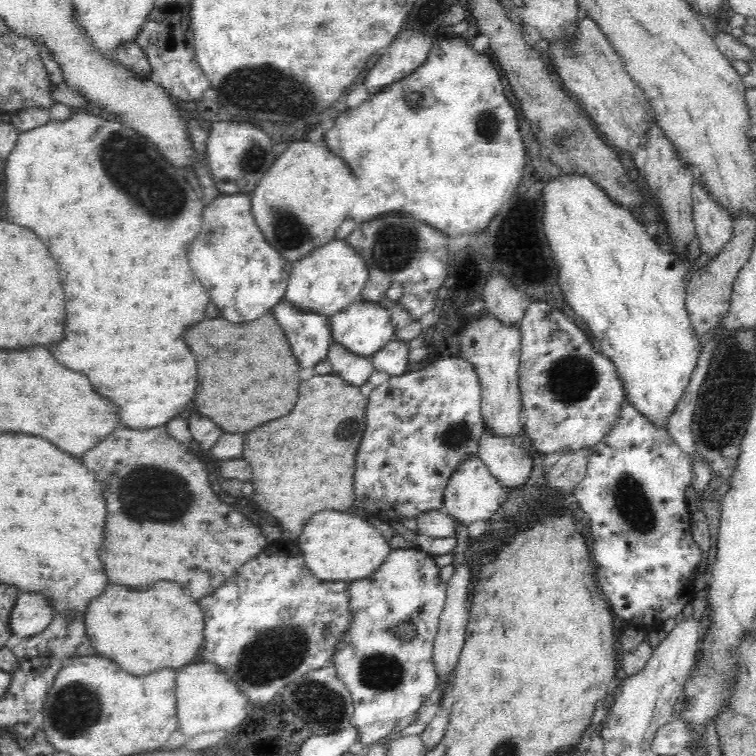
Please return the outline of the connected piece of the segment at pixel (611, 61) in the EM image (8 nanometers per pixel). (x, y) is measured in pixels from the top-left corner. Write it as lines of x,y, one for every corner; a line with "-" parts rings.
580,16
582,44
576,44
574,58
569,57
567,50
550,46
549,61
554,63
568,93
578,98
578,106
586,118
594,123
593,127
598,132
604,134
606,142
635,159
638,152
645,150
647,132
654,124
654,112
646,103
642,91
636,88
635,82
627,74
625,66
602,31
588,20
589,18

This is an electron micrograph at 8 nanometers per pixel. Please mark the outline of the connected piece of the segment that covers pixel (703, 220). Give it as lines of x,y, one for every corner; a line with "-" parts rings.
696,182
692,190
695,240
698,241
701,256
710,264
724,252
724,246
733,233
733,223
727,214
715,208
701,186

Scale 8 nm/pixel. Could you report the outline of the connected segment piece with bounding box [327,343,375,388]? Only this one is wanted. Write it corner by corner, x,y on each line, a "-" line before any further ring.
331,344
327,359
332,365
334,375
340,377
346,384
360,388
368,382
370,374
375,370
366,357
352,355
337,344

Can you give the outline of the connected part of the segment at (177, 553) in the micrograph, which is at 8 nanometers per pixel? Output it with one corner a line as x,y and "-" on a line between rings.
158,426
152,430
130,430
124,427
116,427
111,430
104,438
101,438
94,446
88,447
82,454
81,459
84,464
95,473
99,481
103,482
104,499
106,500
106,520
102,528
102,542
98,546
98,560
104,566
104,575
108,582
126,582
128,586
148,586
156,580
166,580
176,582
182,586
188,586
192,592
194,600
208,597
219,590
226,582
227,578
234,575
242,564
248,562
261,554
270,542
266,541
266,536
258,525
250,519
235,512
233,509
218,499
216,492
212,490
210,481
208,481
208,471
202,461
193,451
189,451
182,444
174,440
165,426

